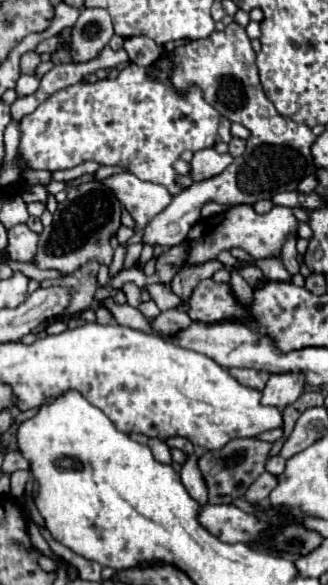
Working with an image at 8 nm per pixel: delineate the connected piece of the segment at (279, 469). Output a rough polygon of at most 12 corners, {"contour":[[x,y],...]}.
{"contour":[[269,457],[265,469],[276,476],[283,473],[286,460]]}

